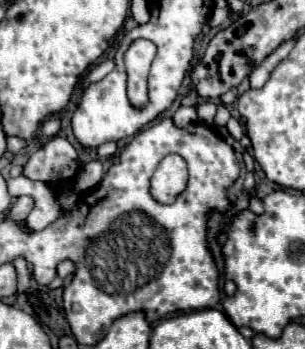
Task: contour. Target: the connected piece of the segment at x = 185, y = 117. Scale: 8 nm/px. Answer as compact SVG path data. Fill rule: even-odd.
M181 106L181 108L175 112L175 116L173 116L173 122L175 122L175 126L179 126L179 128L189 126L193 120L197 120L197 110L191 108L191 106Z

